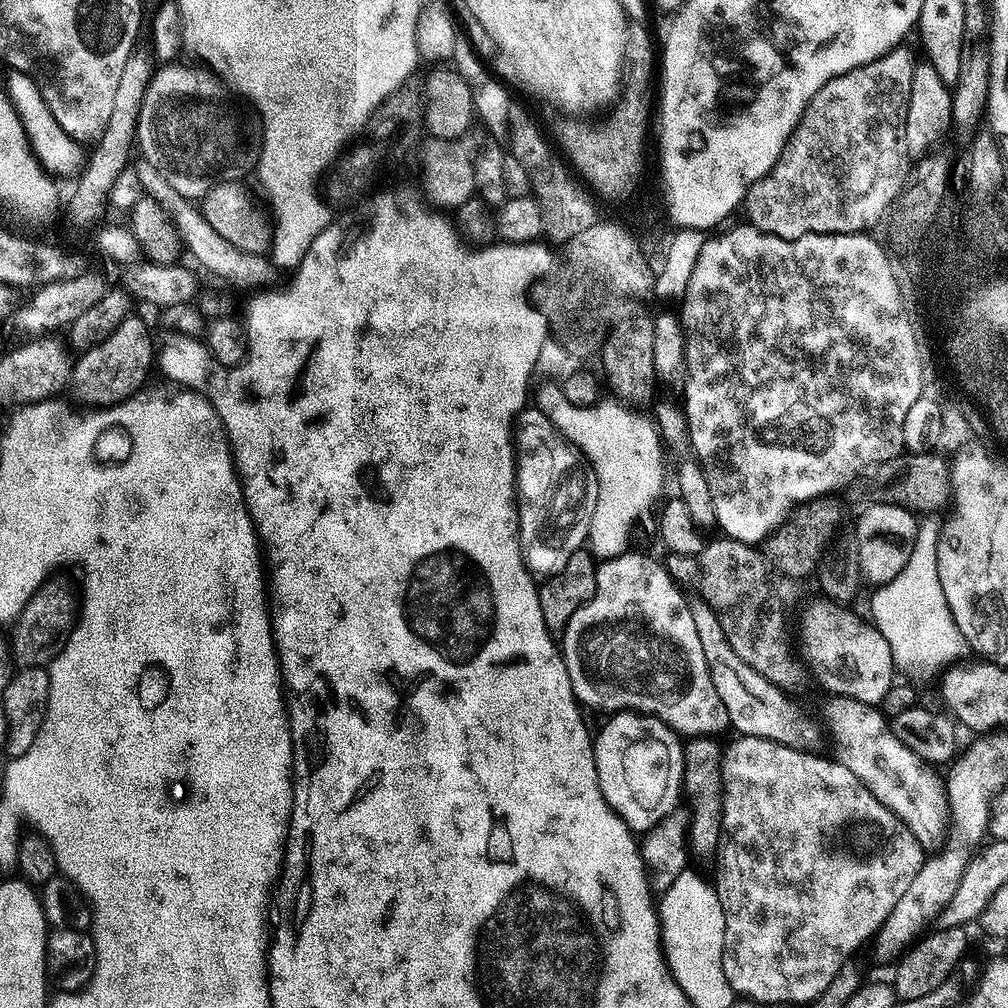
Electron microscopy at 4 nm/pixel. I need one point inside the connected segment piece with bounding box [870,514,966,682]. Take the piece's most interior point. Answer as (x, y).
(910, 611)

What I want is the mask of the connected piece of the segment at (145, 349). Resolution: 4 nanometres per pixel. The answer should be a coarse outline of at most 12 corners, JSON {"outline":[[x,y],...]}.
{"outline":[[129,314],[79,353],[70,391],[88,406],[139,393],[154,336]]}

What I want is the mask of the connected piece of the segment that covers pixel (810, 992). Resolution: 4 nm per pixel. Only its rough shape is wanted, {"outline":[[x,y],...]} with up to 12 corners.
{"outline":[[723,749],[737,997],[811,1005],[923,866],[839,760]]}

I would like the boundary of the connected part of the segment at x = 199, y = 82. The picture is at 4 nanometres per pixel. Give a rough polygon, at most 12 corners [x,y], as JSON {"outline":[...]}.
{"outline":[[192,64],[153,71],[139,155],[185,198],[259,165],[259,115]]}

